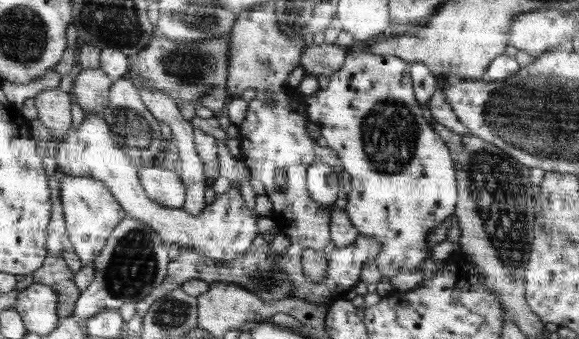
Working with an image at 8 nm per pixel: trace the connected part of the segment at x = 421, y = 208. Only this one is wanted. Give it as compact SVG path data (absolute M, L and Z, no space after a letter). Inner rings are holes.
M349 50L344 65L329 77L329 84L326 89L320 89L318 93L308 96L309 117L312 122L320 126L321 135L326 138L328 146L338 150L342 162L345 163L346 172L350 173L351 186L349 195L349 205L346 206L346 214L350 217L352 224L356 227L359 234L374 238L382 244L382 250L376 256L375 261L378 263L383 276L392 277L400 272L413 272L418 270L418 264L428 256L428 246L426 246L426 236L430 228L442 224L448 216L456 212L456 161L452 157L449 146L444 144L444 139L440 138L437 131L428 126L428 122L422 118L422 108L414 100L412 92L412 81L408 74L408 62L396 56L370 54L370 52L354 52Z

